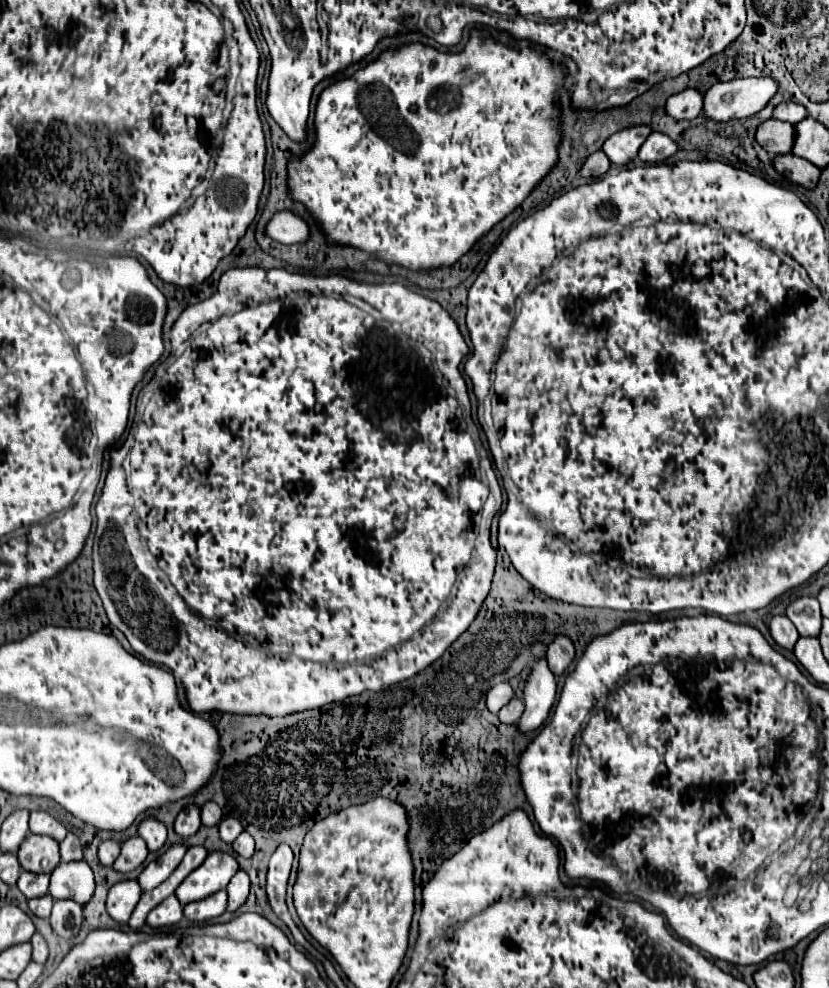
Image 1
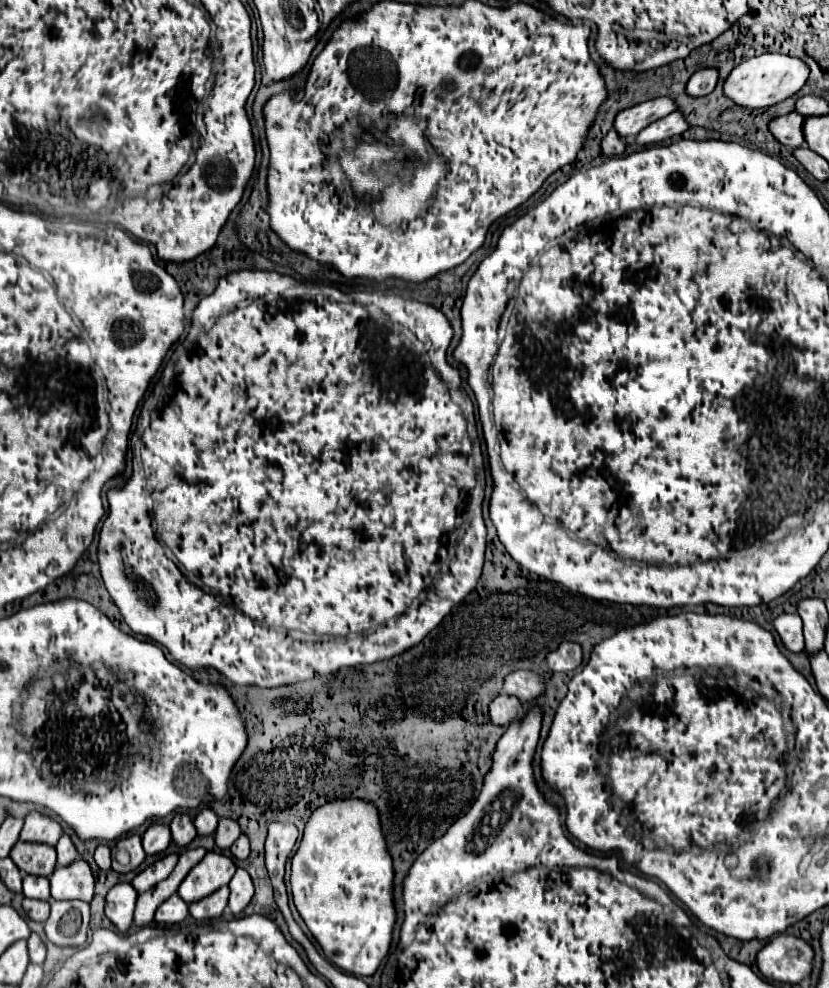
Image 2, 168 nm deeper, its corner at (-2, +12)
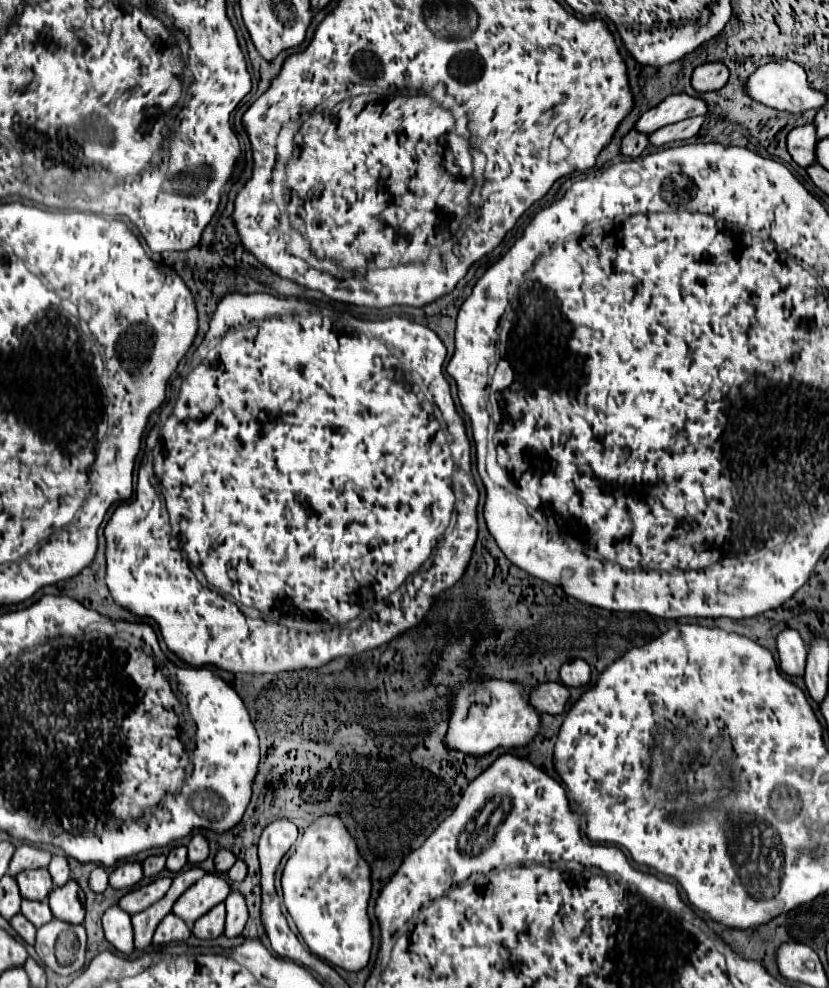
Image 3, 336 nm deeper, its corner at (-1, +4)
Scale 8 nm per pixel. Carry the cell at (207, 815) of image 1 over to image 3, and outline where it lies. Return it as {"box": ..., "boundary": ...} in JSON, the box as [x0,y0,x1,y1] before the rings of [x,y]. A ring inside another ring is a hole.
{"box":[188,836,208,866],"boundary":[[[194,836],[192,842],[188,844],[188,862],[192,866],[204,862],[208,858],[208,842],[204,836]]]}

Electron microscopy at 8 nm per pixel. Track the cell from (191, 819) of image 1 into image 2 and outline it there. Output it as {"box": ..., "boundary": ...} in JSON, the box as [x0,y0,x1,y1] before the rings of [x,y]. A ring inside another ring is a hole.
{"box":[171,812,197,848],"boundary":[[[177,812],[173,816],[173,822],[171,822],[171,834],[173,834],[173,842],[177,846],[185,848],[197,836],[193,818],[189,814],[185,814],[185,812]]]}

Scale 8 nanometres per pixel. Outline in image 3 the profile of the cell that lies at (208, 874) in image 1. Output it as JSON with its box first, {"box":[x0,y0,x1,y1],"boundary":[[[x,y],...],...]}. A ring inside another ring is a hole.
{"box":[172,874,230,926],"boundary":[[[206,874],[176,900],[172,912],[182,918],[188,926],[192,926],[208,910],[224,902],[228,894],[230,886],[220,874]]]}

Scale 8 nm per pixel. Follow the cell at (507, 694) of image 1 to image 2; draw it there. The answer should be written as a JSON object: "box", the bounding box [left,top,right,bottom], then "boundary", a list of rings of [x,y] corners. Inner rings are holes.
{"box":[503,670,543,702],"boundary":[[[531,670],[511,672],[503,682],[503,694],[517,696],[521,702],[529,702],[543,692],[543,678]]]}

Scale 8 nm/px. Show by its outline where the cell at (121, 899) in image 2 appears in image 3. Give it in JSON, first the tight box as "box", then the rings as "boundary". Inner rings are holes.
{"box":[102,906,134,956],"boundary":[[[112,906],[102,916],[104,934],[106,940],[124,956],[134,954],[134,942],[132,942],[132,922],[126,912],[122,912],[118,906]]]}

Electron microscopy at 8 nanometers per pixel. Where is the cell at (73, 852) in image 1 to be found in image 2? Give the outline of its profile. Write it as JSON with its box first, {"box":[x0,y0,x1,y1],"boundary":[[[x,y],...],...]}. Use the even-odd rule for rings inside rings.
{"box":[55,834,79,866],"boundary":[[[63,834],[55,846],[57,850],[57,866],[65,866],[65,864],[71,864],[73,860],[79,858],[75,846],[73,846],[73,840],[69,834]]]}

